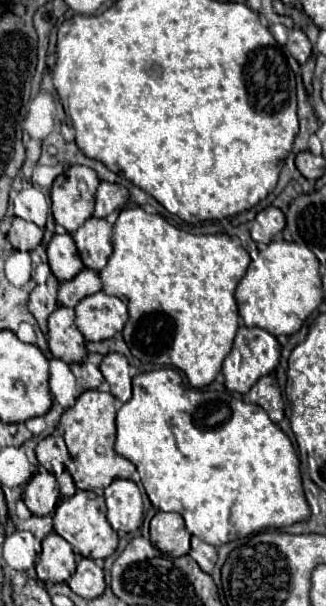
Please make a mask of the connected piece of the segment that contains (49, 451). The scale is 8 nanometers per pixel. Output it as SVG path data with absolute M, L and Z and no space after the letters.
M54 433L44 438L35 449L38 461L54 474L60 476L70 463L68 449L62 436Z

